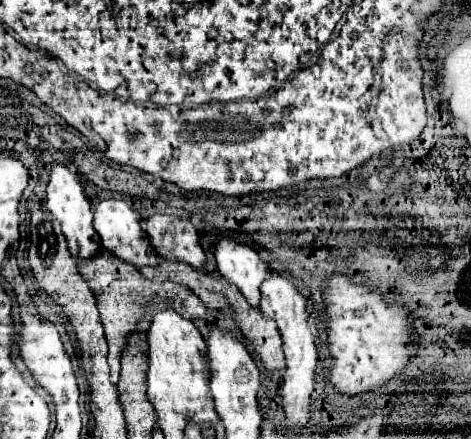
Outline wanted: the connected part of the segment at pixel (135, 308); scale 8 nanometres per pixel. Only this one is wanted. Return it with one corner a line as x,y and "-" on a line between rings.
99,251
91,259
77,259
77,267
79,267
81,275
85,277
85,281
89,281
89,287
97,299
101,323
105,327
105,339
109,343
107,361
111,367
113,383
117,383
117,379
119,379
119,371
121,371
119,359
121,359
121,351
127,343
127,335
133,331
147,331
149,323
151,323
151,315
155,311
173,307
185,319
199,319
199,317
203,319
207,315
207,307
199,301
199,297
191,295
191,291
187,291
187,287
183,287
181,283
171,283
171,281
155,283
151,279
145,279
137,267
133,267
109,253
105,255
105,251

